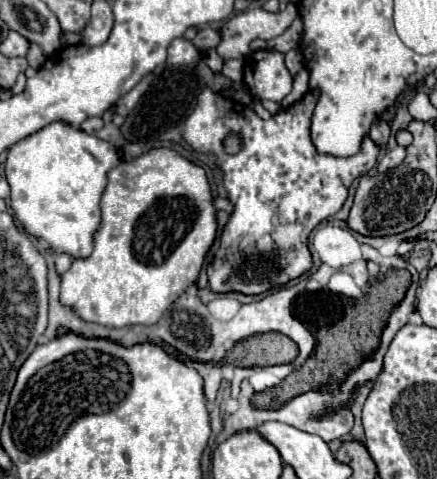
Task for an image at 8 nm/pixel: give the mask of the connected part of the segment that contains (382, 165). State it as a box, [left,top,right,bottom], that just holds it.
[377,146,405,172]

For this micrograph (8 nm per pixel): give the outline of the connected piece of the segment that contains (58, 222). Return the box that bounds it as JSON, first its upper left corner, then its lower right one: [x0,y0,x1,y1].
[5,122,121,258]

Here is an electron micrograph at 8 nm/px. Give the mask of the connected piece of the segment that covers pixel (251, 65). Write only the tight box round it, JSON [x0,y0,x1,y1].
[243,50,293,102]

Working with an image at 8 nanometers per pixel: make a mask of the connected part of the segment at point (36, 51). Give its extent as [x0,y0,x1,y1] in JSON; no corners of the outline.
[27,44,45,70]

